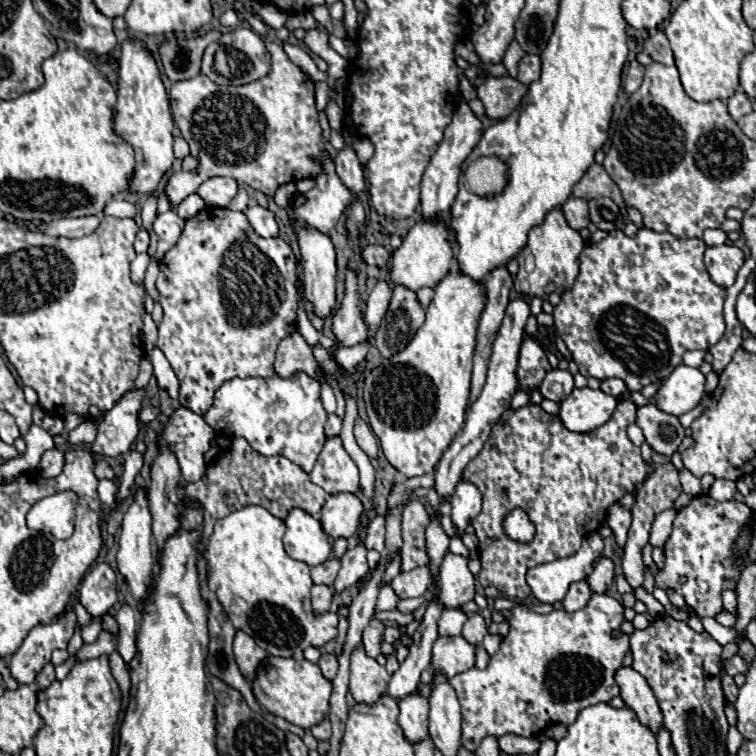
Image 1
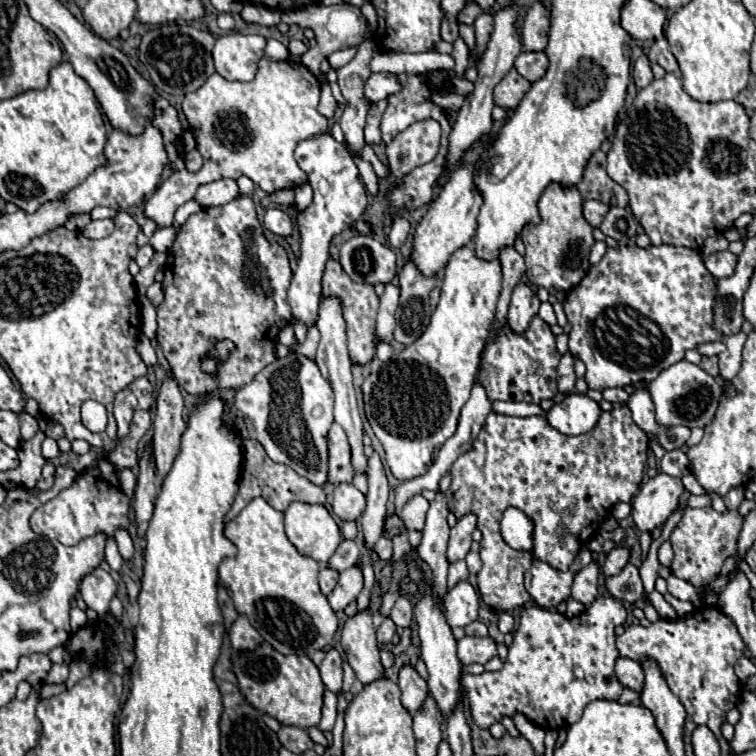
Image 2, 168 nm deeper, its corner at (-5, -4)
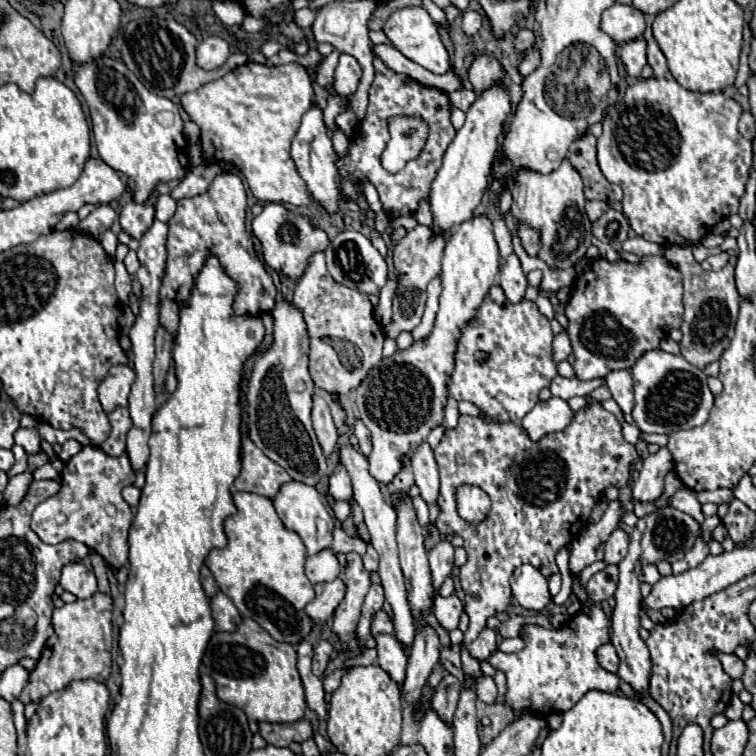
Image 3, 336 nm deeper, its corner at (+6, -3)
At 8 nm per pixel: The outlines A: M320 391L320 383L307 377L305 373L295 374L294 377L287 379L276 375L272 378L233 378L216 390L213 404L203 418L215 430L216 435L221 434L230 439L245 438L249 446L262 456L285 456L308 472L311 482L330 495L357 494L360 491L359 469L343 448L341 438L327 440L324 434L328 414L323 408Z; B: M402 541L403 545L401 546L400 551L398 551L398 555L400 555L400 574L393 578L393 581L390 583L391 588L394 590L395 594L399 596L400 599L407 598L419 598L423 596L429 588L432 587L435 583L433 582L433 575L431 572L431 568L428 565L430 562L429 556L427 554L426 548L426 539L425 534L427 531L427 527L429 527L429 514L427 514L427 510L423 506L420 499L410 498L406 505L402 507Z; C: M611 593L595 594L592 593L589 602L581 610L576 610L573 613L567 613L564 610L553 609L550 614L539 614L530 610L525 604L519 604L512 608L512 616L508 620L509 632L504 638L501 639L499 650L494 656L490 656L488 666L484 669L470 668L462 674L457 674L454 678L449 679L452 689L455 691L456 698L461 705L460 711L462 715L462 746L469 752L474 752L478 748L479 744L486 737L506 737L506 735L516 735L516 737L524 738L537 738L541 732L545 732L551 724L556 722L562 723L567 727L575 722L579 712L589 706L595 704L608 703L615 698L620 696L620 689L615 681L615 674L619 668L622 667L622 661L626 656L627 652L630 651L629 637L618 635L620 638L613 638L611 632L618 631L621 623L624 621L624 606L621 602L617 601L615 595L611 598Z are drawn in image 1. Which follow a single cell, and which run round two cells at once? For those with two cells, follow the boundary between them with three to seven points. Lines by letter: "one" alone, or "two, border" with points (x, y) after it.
A: two, border (326, 439), (318, 456), (310, 473)
B: two, border (427, 565), (420, 565), (400, 572)
C: one

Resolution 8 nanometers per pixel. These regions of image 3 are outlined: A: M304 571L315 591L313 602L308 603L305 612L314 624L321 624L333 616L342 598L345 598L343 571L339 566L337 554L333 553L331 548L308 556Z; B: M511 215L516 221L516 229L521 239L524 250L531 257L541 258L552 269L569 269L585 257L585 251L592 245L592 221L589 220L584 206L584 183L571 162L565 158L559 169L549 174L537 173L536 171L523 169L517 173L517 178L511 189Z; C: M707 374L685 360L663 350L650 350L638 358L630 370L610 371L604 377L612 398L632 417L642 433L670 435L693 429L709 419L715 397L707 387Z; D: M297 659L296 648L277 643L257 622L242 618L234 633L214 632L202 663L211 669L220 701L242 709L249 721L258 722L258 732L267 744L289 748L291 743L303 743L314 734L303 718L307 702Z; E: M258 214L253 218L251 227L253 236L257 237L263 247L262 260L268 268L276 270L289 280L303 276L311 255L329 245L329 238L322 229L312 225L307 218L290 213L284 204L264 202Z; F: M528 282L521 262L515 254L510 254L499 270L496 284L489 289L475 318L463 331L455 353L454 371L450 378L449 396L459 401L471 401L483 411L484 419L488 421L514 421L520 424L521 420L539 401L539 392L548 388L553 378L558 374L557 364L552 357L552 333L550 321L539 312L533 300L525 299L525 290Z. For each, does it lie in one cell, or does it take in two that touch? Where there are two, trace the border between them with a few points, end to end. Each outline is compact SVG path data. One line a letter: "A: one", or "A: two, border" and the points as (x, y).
A: two, border (342, 577), (337, 576), (331, 580), (319, 582), (314, 586)
B: two, border (516, 222), (518, 221), (533, 228), (539, 235), (540, 246), (536, 256)
C: two, border (630, 370), (633, 382), (632, 412)
D: two, border (304, 718), (300, 718), (295, 722), (258, 722)
E: one
F: two, border (496, 284), (510, 302), (516, 303), (524, 298)

